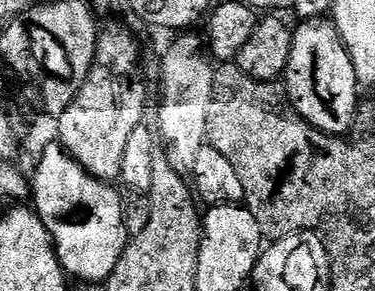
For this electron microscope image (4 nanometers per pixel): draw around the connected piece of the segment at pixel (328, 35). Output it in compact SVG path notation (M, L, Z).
M309 19L301 24L305 25L296 26L293 37L293 51L283 78L284 84L287 86L289 100L296 105L297 112L305 120L310 121L316 129L334 135L348 134L352 130L349 128L352 127L353 120L357 117L357 85L359 86L353 54L332 20Z

